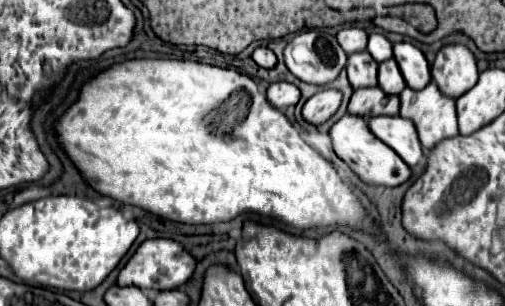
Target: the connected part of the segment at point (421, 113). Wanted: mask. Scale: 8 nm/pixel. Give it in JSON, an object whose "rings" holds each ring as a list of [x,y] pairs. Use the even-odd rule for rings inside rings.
{"rings":[[[435,82],[423,90],[405,88],[399,98],[401,116],[415,124],[423,148],[433,148],[443,138],[459,134],[455,100],[443,96]]]}

